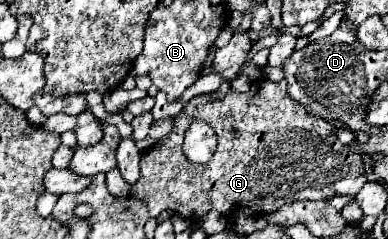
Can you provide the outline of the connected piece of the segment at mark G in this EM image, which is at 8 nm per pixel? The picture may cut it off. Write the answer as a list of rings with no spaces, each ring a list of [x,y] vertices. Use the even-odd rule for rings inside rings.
[[[260,78],[254,80],[250,90],[244,94],[230,90],[222,100],[194,96],[174,118],[172,132],[142,154],[140,178],[132,184],[132,194],[140,200],[146,200],[150,216],[158,216],[162,210],[172,210],[188,222],[196,222],[210,210],[216,210],[228,218],[234,218],[238,214],[256,216],[260,212],[274,212],[280,206],[292,204],[296,200],[322,200],[336,194],[356,196],[364,184],[364,160],[358,152],[352,152],[348,146],[340,144],[338,128],[326,120],[316,120],[302,106],[298,106],[298,102],[288,96],[284,80],[270,82],[266,78]],[[194,118],[202,118],[204,122],[214,126],[214,132],[218,136],[218,150],[206,166],[192,164],[182,156],[182,136],[186,132],[186,126]]]

